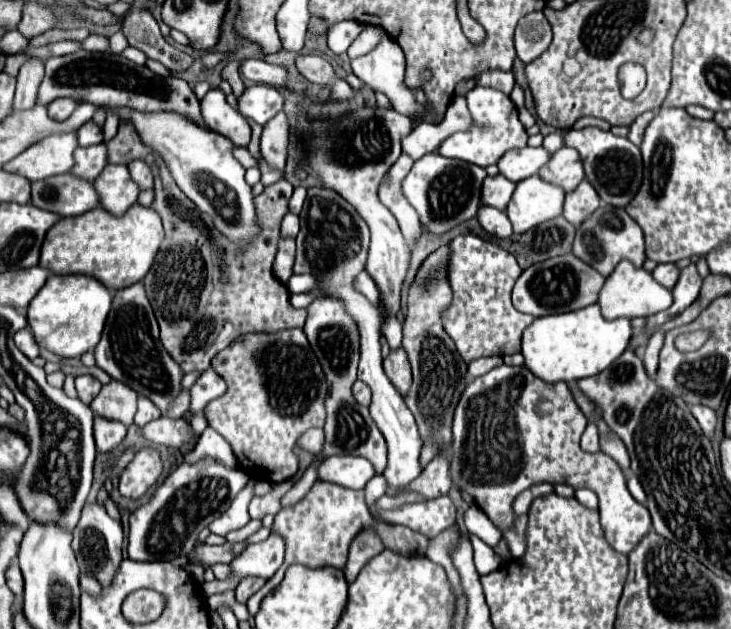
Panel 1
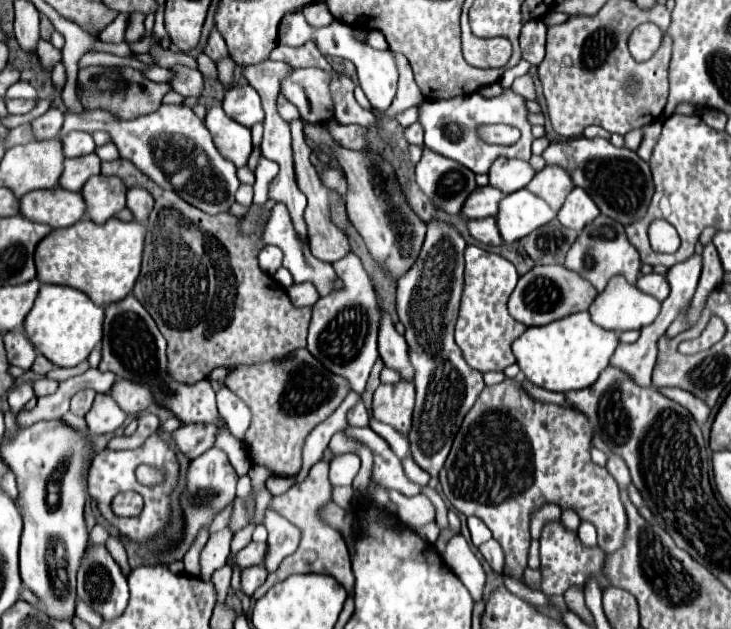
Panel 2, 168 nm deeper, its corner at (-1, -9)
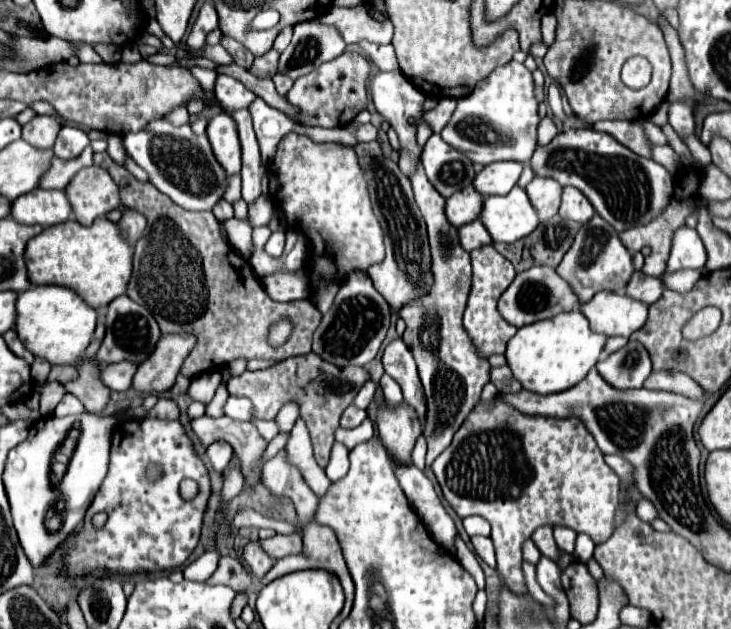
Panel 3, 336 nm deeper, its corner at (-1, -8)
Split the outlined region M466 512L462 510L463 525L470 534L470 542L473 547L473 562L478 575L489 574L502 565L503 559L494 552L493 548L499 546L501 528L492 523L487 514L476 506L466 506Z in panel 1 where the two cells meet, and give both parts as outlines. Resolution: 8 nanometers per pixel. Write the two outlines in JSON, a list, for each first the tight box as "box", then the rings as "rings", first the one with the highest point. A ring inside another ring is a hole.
[{"box":[462,506,501,548],"rings":[[[466,506],[466,512],[462,510],[463,525],[470,535],[475,535],[486,543],[490,548],[499,546],[501,537],[501,528],[498,524],[492,523],[487,514],[484,514],[482,509],[476,506]]]},{"box":[470,535,503,575],"rings":[[[470,535],[470,542],[473,547],[473,562],[478,571],[478,575],[489,574],[497,570],[502,565],[503,559],[498,556],[494,549],[482,542],[478,536]]]}]

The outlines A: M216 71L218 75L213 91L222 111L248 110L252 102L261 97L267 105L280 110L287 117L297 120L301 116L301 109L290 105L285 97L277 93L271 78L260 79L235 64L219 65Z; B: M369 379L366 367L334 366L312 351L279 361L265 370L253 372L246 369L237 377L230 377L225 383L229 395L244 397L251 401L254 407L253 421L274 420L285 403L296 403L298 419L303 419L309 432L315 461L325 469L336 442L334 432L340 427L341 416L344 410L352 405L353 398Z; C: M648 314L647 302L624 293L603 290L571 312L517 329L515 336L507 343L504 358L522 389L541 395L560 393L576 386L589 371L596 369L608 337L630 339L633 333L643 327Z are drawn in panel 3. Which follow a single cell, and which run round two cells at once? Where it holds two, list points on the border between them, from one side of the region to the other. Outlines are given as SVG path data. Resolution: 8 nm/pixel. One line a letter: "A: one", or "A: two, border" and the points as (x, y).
A: two, border (218, 75), (223, 73), (238, 79), (258, 96)
B: one
C: two, border (576, 308), (584, 315), (588, 324), (595, 331), (603, 333), (607, 337)

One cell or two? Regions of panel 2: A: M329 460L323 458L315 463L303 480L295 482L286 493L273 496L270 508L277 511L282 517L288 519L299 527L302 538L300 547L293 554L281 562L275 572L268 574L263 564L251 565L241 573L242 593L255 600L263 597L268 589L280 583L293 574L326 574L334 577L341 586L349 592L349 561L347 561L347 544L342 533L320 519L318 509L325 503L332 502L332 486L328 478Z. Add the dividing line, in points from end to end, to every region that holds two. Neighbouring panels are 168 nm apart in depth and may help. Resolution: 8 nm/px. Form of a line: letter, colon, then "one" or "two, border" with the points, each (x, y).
A: two, border (268, 574), (266, 579), (252, 593), (252, 596)

